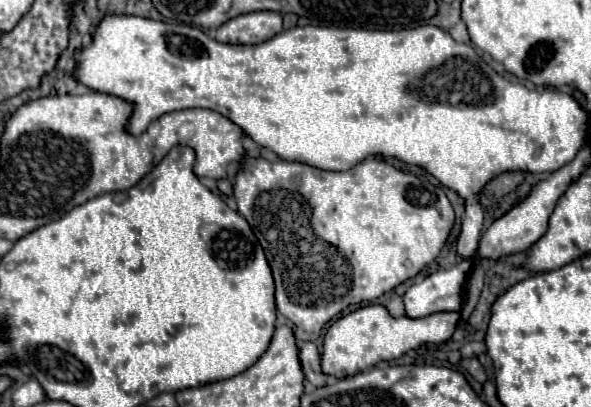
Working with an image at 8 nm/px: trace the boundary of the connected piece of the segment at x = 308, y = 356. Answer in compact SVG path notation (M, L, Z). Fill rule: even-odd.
M301 343L299 345L299 361L301 361L301 369L305 373L305 381L309 381L313 387L325 385L327 375L321 373L319 351L313 343Z

